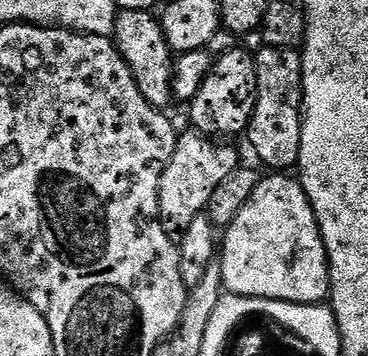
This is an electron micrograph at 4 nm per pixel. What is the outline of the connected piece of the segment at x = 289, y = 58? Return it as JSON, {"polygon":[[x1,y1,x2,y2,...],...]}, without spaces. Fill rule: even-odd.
{"polygon":[[260,47,260,52,254,53,255,65,257,66,257,102,253,110,251,125,247,127,246,139,251,139,251,148,263,159,263,164,267,170,291,170,298,165,299,155,301,154,301,130,303,129,303,58,294,48,268,48]]}

